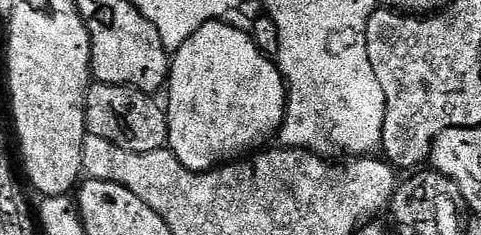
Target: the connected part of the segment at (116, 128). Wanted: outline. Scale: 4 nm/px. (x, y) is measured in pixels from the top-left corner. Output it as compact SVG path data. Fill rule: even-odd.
M93 83L89 87L86 97L86 107L84 110L84 122L87 131L91 135L102 138L106 142L116 144L120 148L125 148L128 152L158 152L165 147L168 138L168 118L163 107L155 104L153 97L147 92L139 92L134 87L119 88L109 84ZM88 108L102 108L104 114L91 112Z

